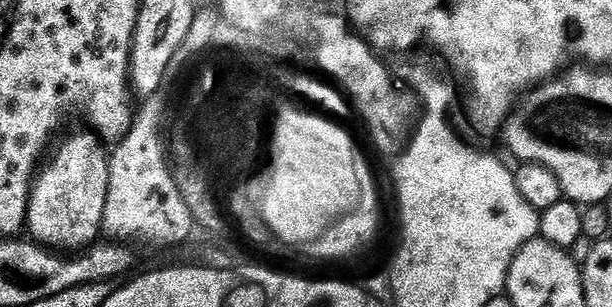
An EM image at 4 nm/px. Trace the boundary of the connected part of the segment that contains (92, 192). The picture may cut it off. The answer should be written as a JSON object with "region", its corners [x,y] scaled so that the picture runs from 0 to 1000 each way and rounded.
{"region":[[[150,427],[145,430],[132,430],[127,443],[113,443],[106,459],[101,463],[100,472],[95,476],[93,485],[88,479],[85,485],[87,511],[75,518],[72,531],[65,537],[64,557],[59,564],[52,616],[47,629],[47,684],[44,694],[44,743],[56,772],[60,772],[69,792],[93,801],[87,795],[103,795],[106,801],[113,801],[116,814],[131,811],[134,801],[144,801],[154,785],[160,779],[158,769],[165,756],[165,743],[168,746],[168,733],[172,730],[172,661],[175,658],[175,632],[178,629],[178,511],[180,498],[172,495],[173,472],[167,466],[163,453]]]}

